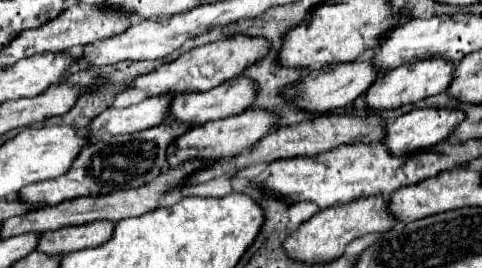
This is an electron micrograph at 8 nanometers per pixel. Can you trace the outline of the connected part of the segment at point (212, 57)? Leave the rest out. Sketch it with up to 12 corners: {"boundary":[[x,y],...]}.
{"boundary":[[222,39],[182,53],[132,89],[208,91],[262,59],[264,39]]}

